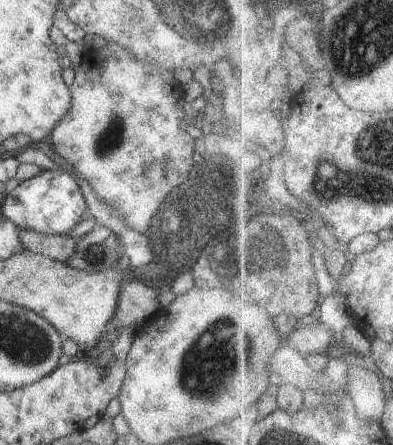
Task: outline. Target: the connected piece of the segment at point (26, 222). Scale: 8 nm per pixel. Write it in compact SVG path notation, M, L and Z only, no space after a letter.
M59 169L43 170L30 179L20 181L17 188L6 194L2 209L3 215L19 229L31 230L45 235L70 235L72 228L88 215L87 204L78 181L72 174Z

